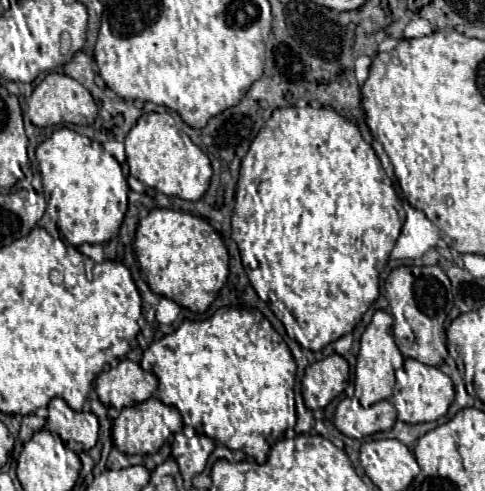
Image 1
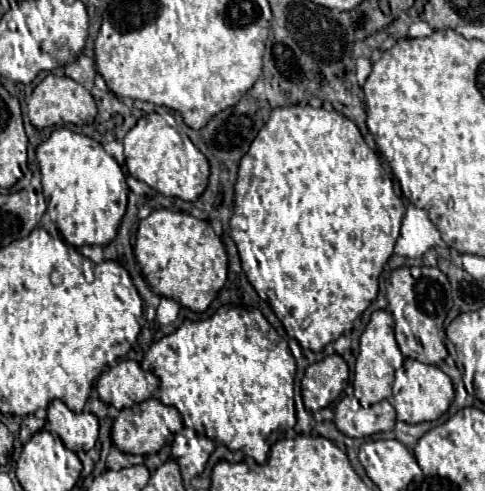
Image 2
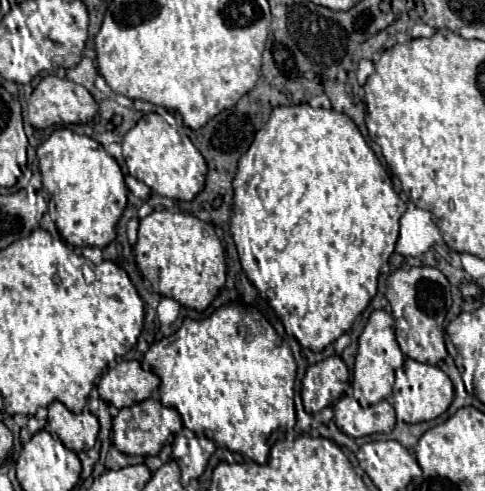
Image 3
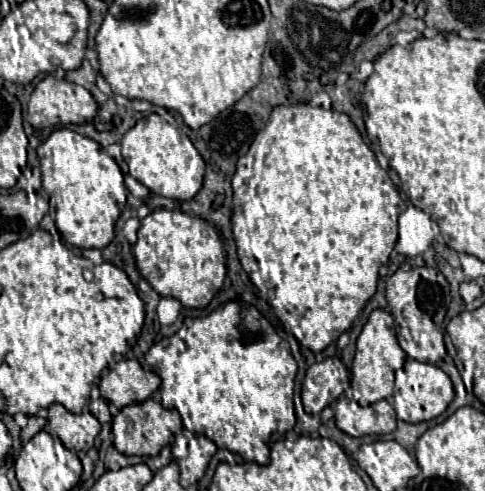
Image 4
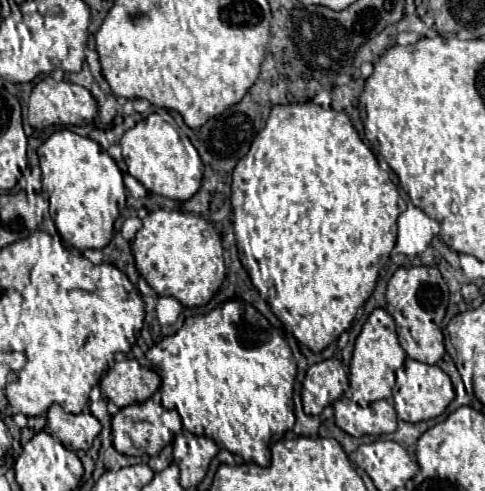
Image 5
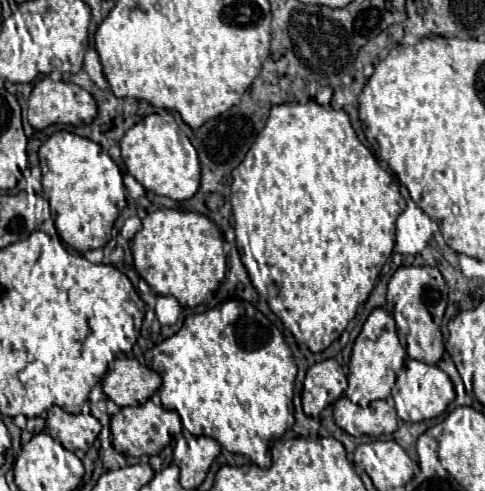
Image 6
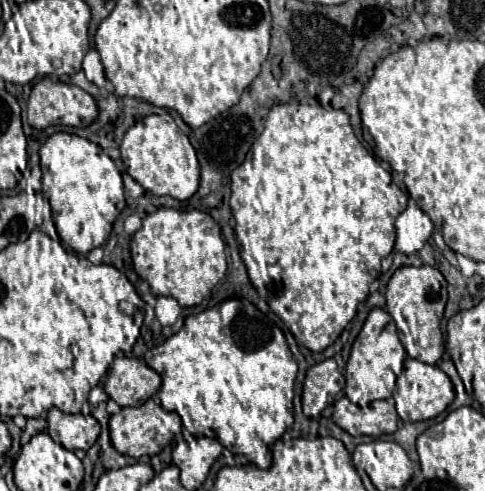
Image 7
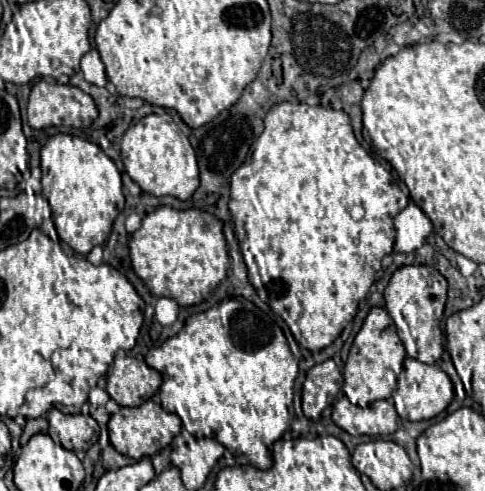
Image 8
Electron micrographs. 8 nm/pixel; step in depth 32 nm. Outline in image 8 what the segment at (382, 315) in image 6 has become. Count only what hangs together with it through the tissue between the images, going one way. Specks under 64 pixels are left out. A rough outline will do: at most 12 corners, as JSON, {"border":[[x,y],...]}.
{"border":[[372,308],[344,366],[356,406],[390,398],[406,352],[392,318]]}

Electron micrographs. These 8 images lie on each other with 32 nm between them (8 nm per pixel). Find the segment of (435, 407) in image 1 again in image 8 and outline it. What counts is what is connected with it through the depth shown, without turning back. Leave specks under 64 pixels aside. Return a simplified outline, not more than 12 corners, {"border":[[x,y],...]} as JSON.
{"border":[[404,360],[392,399],[400,418],[434,418],[454,398],[444,370]]}

